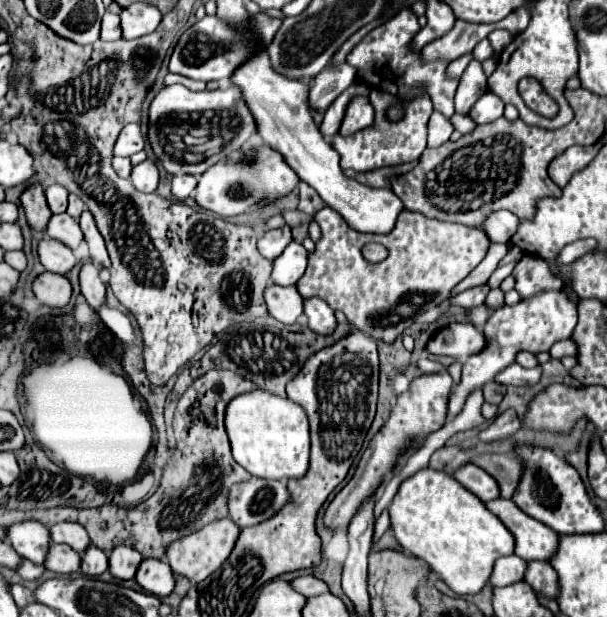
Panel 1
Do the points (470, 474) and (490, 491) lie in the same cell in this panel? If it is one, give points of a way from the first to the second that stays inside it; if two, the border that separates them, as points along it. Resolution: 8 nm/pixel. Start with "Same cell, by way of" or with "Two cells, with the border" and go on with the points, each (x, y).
Same cell, by way of (478, 488)

